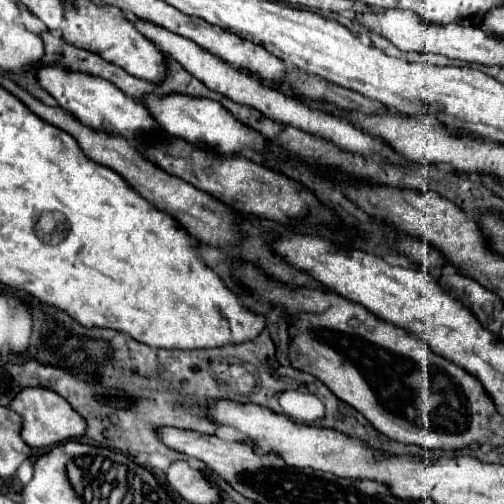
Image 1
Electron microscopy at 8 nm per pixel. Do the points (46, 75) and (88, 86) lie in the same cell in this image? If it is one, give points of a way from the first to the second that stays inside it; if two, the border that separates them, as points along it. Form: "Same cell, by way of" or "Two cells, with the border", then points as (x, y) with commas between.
Same cell, by way of (67, 81)

